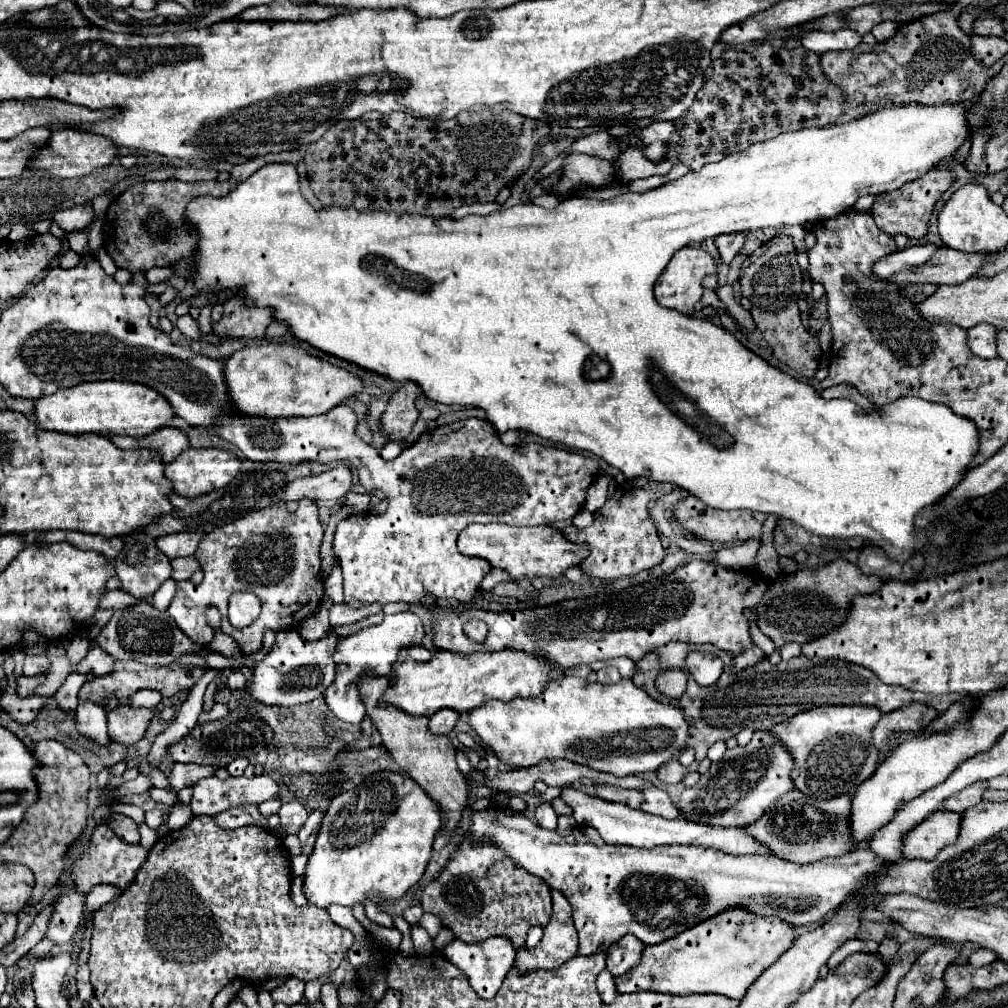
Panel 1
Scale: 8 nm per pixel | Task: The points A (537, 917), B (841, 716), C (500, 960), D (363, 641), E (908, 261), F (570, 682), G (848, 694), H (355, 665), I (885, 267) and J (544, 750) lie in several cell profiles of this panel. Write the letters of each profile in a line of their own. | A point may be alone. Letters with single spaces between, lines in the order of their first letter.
A
B
C
D H
E I
F J
G

